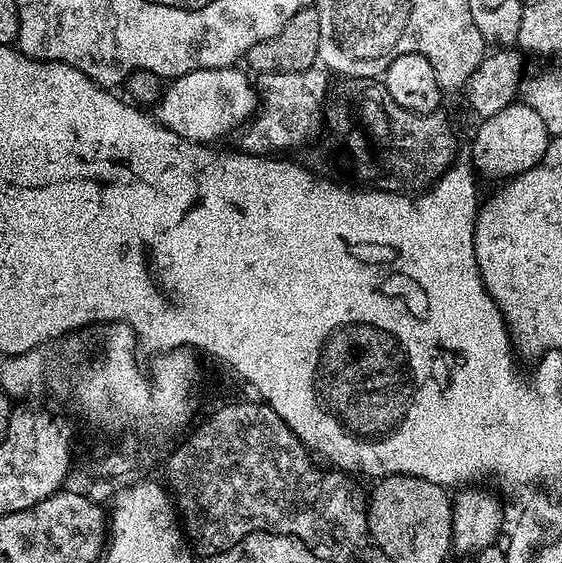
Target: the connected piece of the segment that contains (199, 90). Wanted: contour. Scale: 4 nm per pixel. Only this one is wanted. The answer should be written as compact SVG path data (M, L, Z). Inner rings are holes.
M237 66L200 68L191 74L178 76L164 85L161 98L155 105L155 119L167 130L188 140L196 140L199 144L217 142L213 140L228 132L236 133L259 107L254 81L248 78Z

